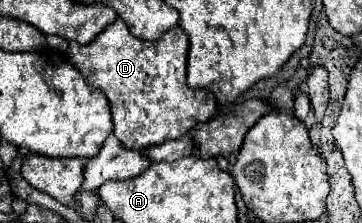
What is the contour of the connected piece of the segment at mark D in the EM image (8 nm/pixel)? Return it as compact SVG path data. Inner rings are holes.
M115 19L105 31L101 31L89 45L69 43L67 59L81 71L81 75L87 79L91 87L99 87L111 105L113 113L113 135L119 139L119 143L127 149L145 149L149 145L157 145L167 139L179 139L189 129L193 129L197 123L209 121L217 111L217 99L213 93L207 93L205 89L191 89L185 81L185 61L187 61L187 45L185 33L181 27L169 29L161 39L157 41L143 41L133 37L127 31L127 25L123 19Z

